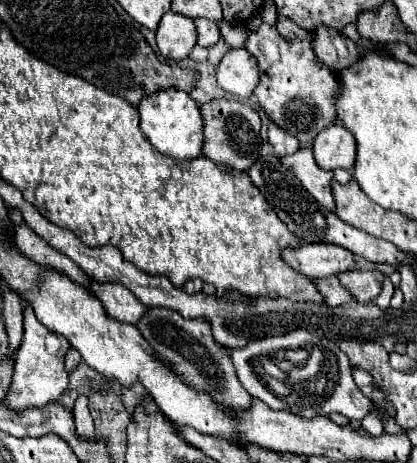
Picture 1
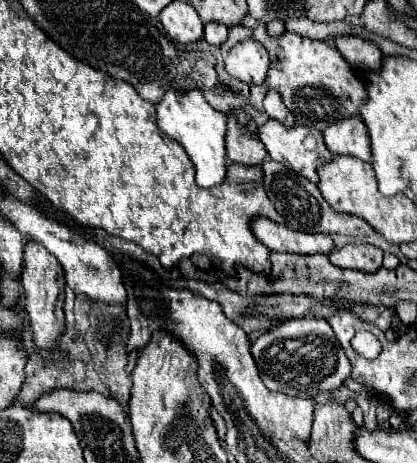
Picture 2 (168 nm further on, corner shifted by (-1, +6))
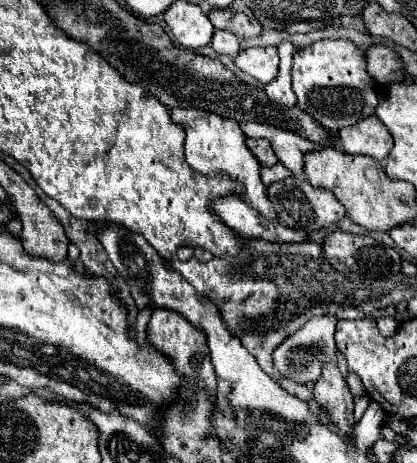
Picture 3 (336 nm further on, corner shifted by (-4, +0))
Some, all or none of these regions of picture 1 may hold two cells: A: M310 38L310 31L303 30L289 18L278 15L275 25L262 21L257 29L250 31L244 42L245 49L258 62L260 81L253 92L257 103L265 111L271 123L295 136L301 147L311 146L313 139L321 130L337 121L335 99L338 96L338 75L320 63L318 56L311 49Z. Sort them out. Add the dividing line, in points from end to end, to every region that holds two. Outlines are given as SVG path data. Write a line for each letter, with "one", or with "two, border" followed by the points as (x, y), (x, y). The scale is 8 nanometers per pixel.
A: two, border (274, 25), (289, 40), (304, 38), (309, 41)

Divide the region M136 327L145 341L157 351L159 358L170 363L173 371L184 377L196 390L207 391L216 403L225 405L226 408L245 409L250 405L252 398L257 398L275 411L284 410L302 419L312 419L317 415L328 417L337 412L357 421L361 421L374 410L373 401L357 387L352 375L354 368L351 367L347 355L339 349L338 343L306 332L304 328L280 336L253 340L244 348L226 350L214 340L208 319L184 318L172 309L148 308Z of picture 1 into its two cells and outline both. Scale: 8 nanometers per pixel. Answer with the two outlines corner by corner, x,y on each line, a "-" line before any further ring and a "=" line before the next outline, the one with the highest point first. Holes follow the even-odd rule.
148,308
136,326
161,360
168,361
173,371
184,377
196,390
207,391
216,403
229,409
245,409
252,397
237,378
228,351
214,340
206,318
188,319
172,309
=
304,328
280,336
257,339
244,348
228,349
235,373
252,398
261,400
269,408
284,410
302,419
326,416
334,412
348,419
363,419
374,410
373,401
357,387
350,360
338,343
320,338

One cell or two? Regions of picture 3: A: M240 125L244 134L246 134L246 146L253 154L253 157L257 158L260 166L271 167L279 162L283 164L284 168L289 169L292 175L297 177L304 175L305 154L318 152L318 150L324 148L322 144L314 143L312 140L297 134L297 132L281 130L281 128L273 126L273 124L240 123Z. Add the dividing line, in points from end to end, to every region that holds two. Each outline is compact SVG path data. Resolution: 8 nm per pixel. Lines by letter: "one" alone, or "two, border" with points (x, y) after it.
A: two, border (246, 136), (264, 138), (270, 144), (279, 161)

